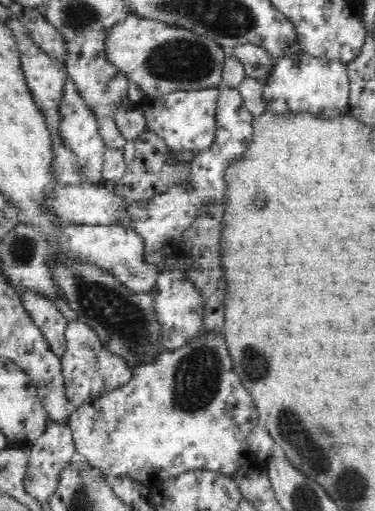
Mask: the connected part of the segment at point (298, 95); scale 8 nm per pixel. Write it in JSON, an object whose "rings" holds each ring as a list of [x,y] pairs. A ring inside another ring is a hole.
{"rings":[[[305,52],[284,55],[274,60],[263,79],[264,98],[268,108],[280,114],[308,111],[324,118],[347,111],[349,102],[349,75],[347,64],[328,58],[316,58]]]}

